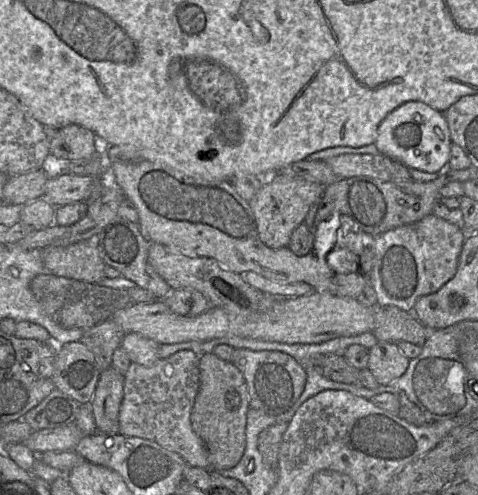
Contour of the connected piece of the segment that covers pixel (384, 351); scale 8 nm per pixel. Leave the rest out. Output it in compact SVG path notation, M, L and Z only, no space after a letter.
M380 342L369 348L367 369L379 385L386 385L407 370L409 359L399 350L397 343Z

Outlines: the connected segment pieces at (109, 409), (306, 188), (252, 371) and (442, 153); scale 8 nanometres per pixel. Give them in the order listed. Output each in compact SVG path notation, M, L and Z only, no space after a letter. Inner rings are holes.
M112 366L100 373L90 407L99 433L119 434L119 411L123 401L124 376Z
M285 175L264 179L258 193L248 202L256 220L258 236L268 247L287 247L294 229L304 222L310 207L320 201L325 186Z
M235 349L232 363L243 374L249 392L249 407L268 415L287 412L297 402L307 382L306 370L291 356L278 351Z
M409 101L401 104L382 120L378 126L377 139L374 144L378 150L378 154L382 154L399 161L408 169L434 173L438 172L445 165L448 165L451 139L449 128L443 113L433 109L423 102ZM435 127L440 129L439 136L434 131Z

